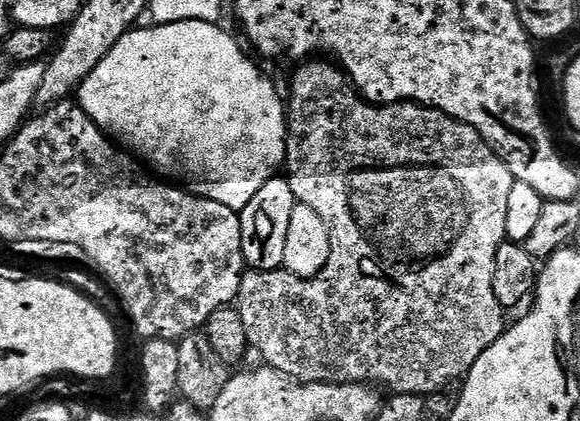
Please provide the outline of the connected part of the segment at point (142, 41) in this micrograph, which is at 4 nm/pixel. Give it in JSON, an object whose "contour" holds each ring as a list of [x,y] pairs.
{"contour":[[[185,21],[170,25],[154,24],[151,29],[130,29],[119,39],[119,43],[115,43],[115,47],[111,47],[111,51],[99,63],[99,67],[95,67],[91,75],[87,75],[79,90],[79,104],[83,112],[118,146],[124,147],[134,158],[144,162],[154,174],[165,179],[181,177],[180,184],[197,196],[206,197],[215,203],[223,203],[223,207],[240,211],[247,207],[247,203],[251,203],[251,199],[255,199],[259,187],[263,187],[263,183],[267,183],[269,178],[282,168],[287,152],[287,105],[283,97],[277,94],[276,87],[245,58],[245,53],[237,46],[236,39],[231,34],[224,33],[220,27],[217,23]]]}

